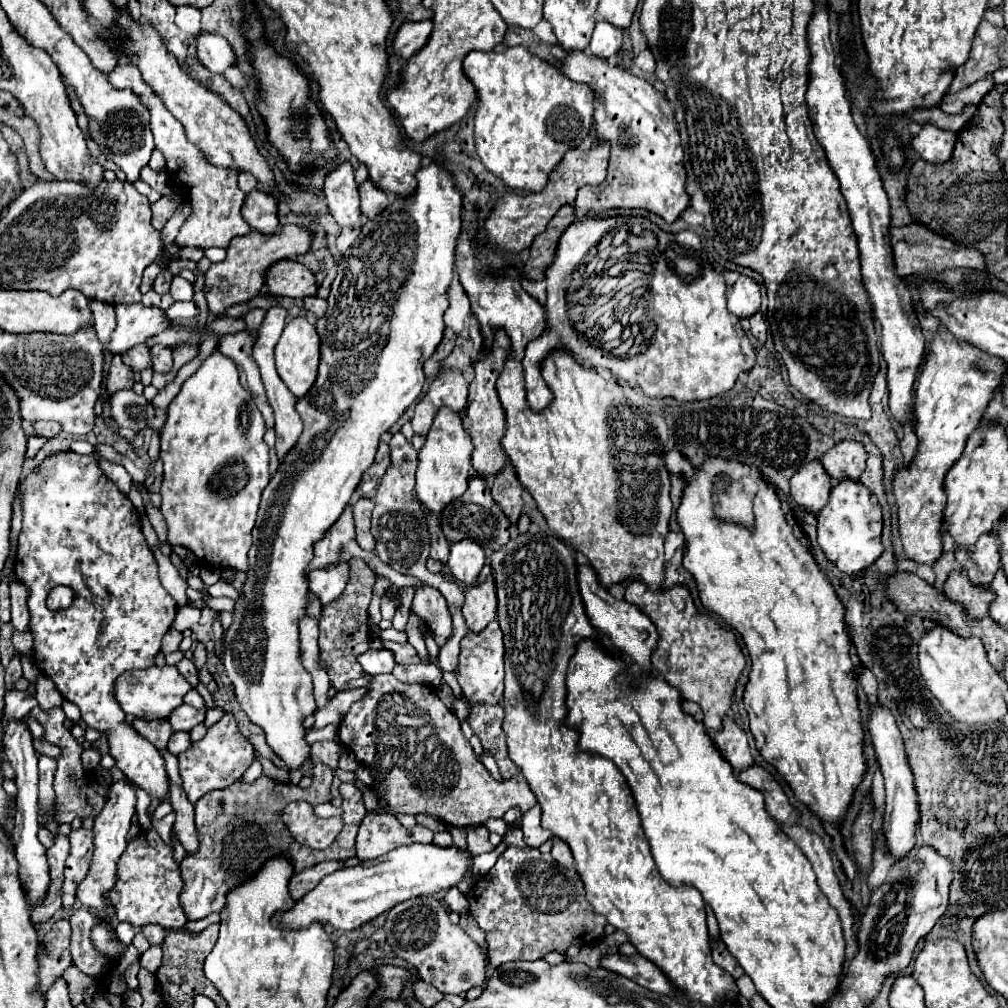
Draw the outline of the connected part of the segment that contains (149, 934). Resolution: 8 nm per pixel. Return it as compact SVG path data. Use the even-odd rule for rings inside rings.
M145 925L141 927L141 933L147 937L149 943L157 943L157 945L161 945L165 939L165 931L159 925Z

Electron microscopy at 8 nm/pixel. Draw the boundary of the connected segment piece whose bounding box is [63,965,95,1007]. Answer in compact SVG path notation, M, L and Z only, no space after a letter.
M67 967L63 973L65 981L69 983L69 995L71 995L71 1003L77 1007L83 1001L83 993L91 987L91 983L95 983L93 977L87 977L83 971L79 971L77 967Z

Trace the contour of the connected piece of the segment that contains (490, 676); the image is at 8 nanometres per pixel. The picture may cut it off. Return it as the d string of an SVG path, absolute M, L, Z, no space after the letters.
M493 621L485 627L481 633L467 633L461 641L461 655L459 655L459 671L457 671L457 681L469 699L471 705L475 703L489 703L489 705L499 705L503 699L503 633L499 629L499 623Z

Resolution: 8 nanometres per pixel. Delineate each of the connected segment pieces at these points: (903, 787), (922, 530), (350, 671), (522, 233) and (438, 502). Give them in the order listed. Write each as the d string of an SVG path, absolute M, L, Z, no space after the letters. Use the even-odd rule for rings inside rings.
M869 705L869 721L867 721L871 739L873 739L873 747L877 753L877 761L881 765L881 773L885 777L885 819L883 819L883 829L885 829L885 837L887 837L887 845L889 845L889 853L899 859L903 855L907 855L913 845L915 845L915 835L917 835L917 825L919 825L919 805L917 805L917 793L915 793L915 785L913 785L913 773L905 755L905 747L903 747L903 739L901 733L895 725L895 717L893 713L883 707L883 705Z
M951 333L937 335L915 387L915 435L919 439L913 461L893 471L893 495L899 513L899 537L905 557L935 565L941 557L941 517L945 509L943 479L963 455L969 435L979 427L983 411L1005 375L1005 361L991 357L973 345L957 341Z
M349 559L349 581L345 591L329 605L323 607L323 617L319 619L319 651L321 651L321 661L329 663L329 679L331 687L335 691L343 691L347 681L359 679L363 675L363 667L359 665L357 657L363 655L369 649L369 603L373 595L373 583L375 575L373 571L365 565L363 559Z
M593 143L587 151L571 149L565 153L561 163L549 173L549 181L541 193L505 193L493 211L489 211L485 223L483 223L483 235L487 243L509 251L509 253L521 253L523 249L529 249L535 235L545 231L551 217L559 211L561 205L573 203L579 185L599 185L607 175L607 161L609 161L609 145L607 143Z
M441 407L441 411L437 413L437 419L433 421L431 429L429 429L429 435L427 435L427 441L423 445L423 449L419 451L419 465L417 465L417 475L415 475L415 495L417 499L435 515L439 515L453 499L461 497L467 489L467 471L471 467L471 437L467 435L465 427L463 427L463 421L461 421L461 415L455 415L451 409L447 407Z

